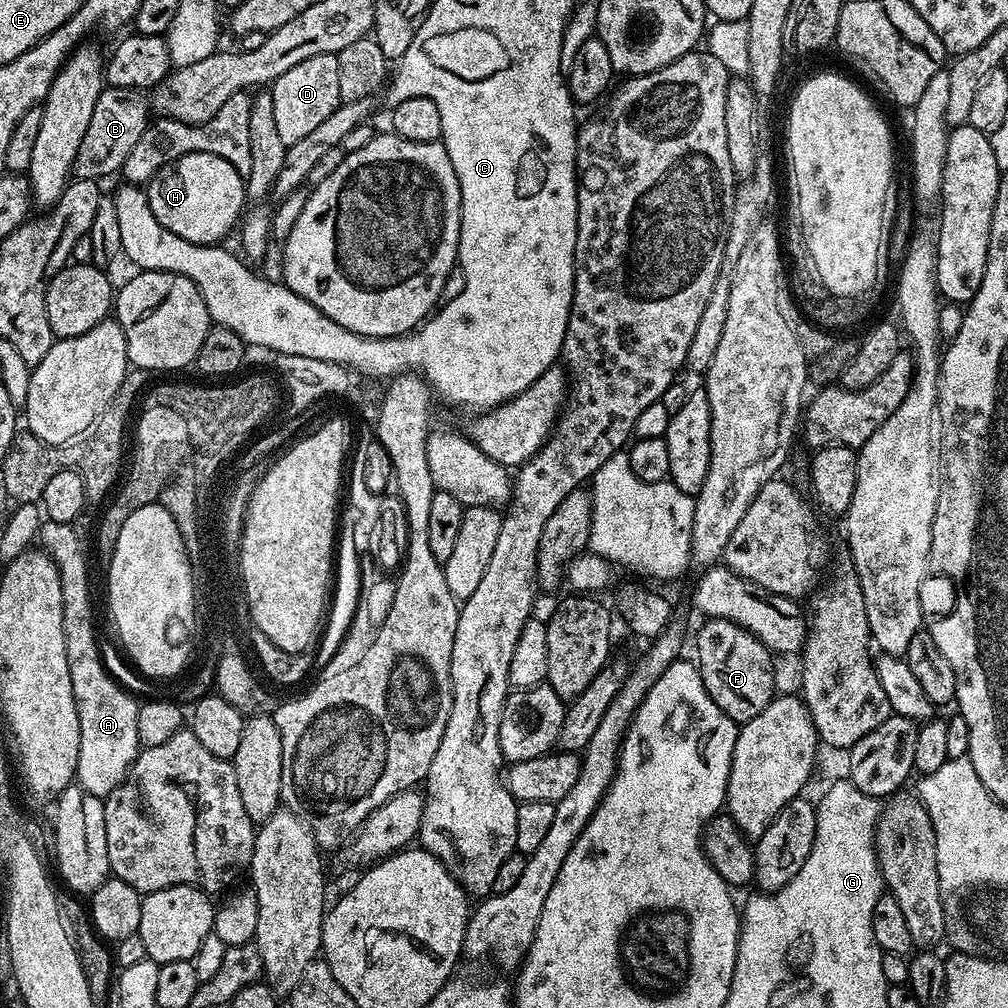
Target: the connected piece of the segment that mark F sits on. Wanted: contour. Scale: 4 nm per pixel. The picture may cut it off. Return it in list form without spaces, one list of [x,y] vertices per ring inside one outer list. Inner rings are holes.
[[[708,618],[703,623],[696,636],[694,660],[710,698],[714,698],[718,707],[737,722],[762,714],[774,698],[772,687],[776,684],[776,676],[772,673],[773,653],[754,634],[750,634],[750,630],[734,622]]]

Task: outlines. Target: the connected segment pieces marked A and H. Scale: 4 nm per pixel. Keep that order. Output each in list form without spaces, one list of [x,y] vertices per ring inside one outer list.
[[[45,519],[40,526],[38,544],[55,562],[62,584],[62,626],[66,638],[66,662],[70,662],[70,686],[74,690],[74,702],[78,710],[78,726],[80,727],[80,753],[78,754],[75,783],[90,794],[106,798],[119,784],[124,783],[128,771],[132,769],[136,757],[142,751],[142,745],[138,738],[140,704],[130,693],[123,692],[116,685],[115,678],[108,673],[107,666],[100,661],[100,648],[96,645],[96,624],[92,621],[92,592],[88,589],[88,578],[90,578],[88,556],[86,555],[86,546],[84,550],[84,544],[74,529],[72,524]]]
[[[191,152],[171,160],[156,171],[146,191],[153,220],[186,242],[219,245],[228,231],[237,227],[246,208],[246,180],[224,156]]]

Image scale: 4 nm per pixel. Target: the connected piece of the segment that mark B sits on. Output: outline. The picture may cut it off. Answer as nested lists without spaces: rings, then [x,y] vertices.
[[[134,88],[104,91],[94,106],[86,138],[82,138],[82,146],[78,146],[76,161],[72,166],[75,179],[99,181],[100,176],[108,176],[111,172],[119,173],[130,150],[134,150],[134,145],[138,138],[142,138],[149,123],[150,100],[143,91]]]

